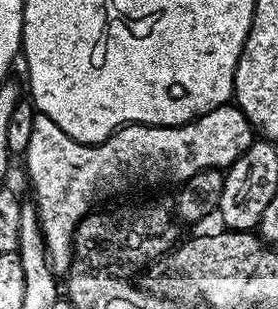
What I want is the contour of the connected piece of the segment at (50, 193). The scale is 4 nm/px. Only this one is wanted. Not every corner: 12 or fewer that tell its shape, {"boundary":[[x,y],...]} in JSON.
{"boundary":[[233,104],[78,142],[35,113],[24,155],[55,275],[74,229],[133,186],[228,168],[256,141]]}

